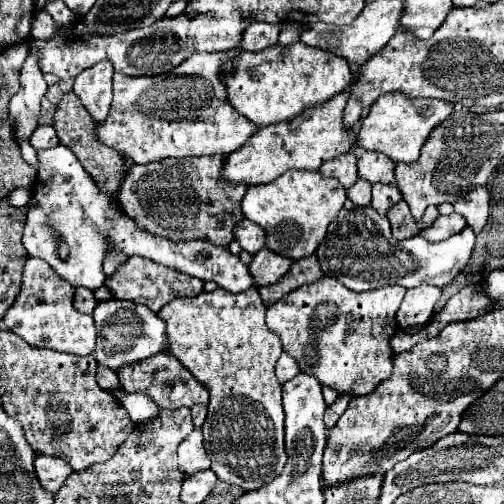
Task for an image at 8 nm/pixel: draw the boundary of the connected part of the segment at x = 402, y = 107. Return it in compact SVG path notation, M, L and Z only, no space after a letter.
M387 94L383 98L377 98L369 114L361 120L361 126L357 130L357 146L369 152L381 152L395 164L411 164L419 158L421 146L429 138L431 130L439 122L449 118L451 112L453 106L437 98L405 98L403 94Z

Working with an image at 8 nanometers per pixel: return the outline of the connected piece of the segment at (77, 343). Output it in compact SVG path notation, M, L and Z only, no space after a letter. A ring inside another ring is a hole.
M29 258L23 268L23 284L19 298L15 298L15 306L7 310L5 324L11 332L21 336L29 346L35 348L51 348L57 352L87 356L95 348L95 324L89 314L77 312L73 308L75 288L59 278L47 262L41 258Z

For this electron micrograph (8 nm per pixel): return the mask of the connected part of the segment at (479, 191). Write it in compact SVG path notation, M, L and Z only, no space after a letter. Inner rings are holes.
M479 186L465 198L457 200L453 204L453 208L457 214L461 214L465 218L467 226L475 234L479 234L487 222L487 216L489 216L489 194L487 194L485 186Z

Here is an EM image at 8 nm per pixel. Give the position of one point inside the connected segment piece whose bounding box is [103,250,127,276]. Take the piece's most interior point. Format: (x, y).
(114, 259)

